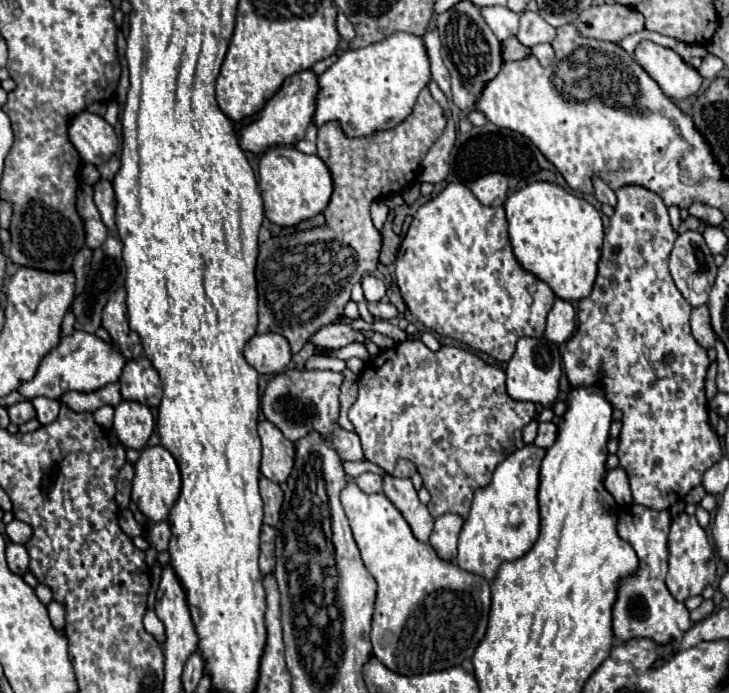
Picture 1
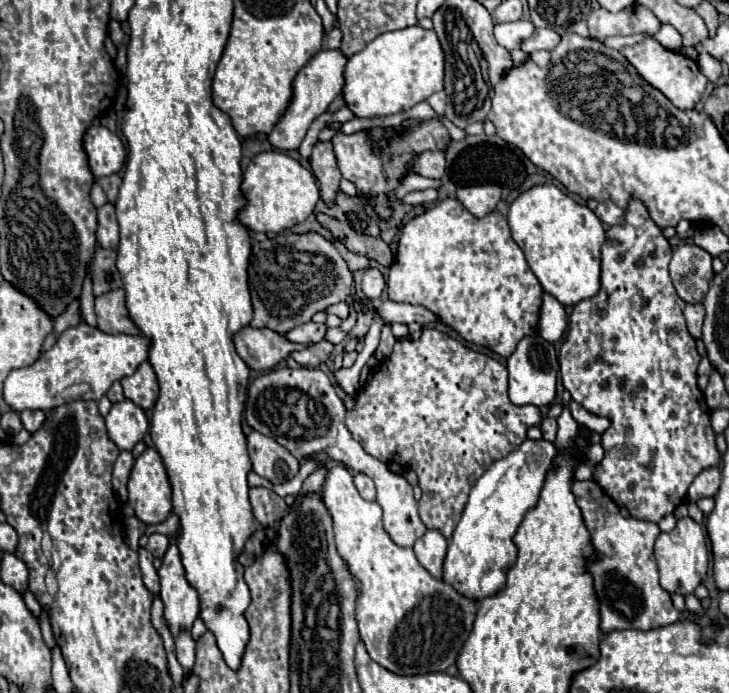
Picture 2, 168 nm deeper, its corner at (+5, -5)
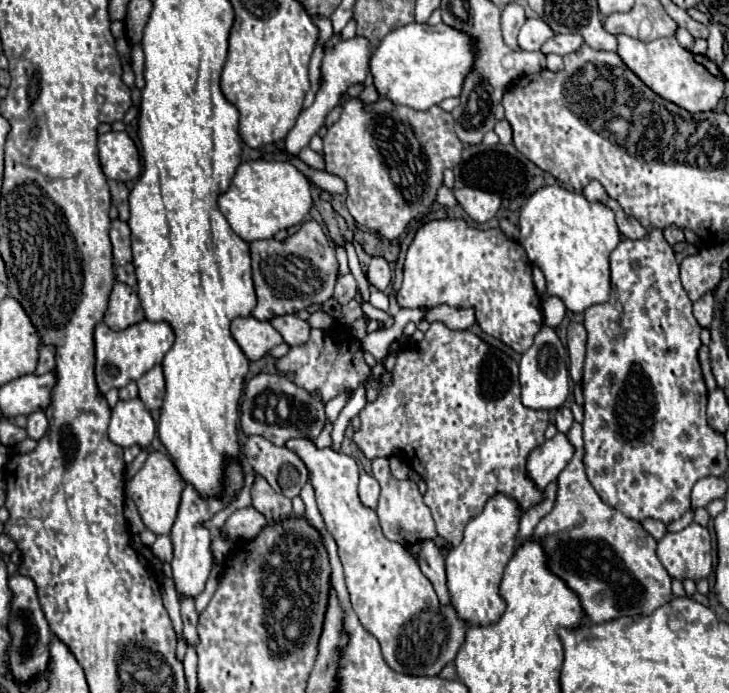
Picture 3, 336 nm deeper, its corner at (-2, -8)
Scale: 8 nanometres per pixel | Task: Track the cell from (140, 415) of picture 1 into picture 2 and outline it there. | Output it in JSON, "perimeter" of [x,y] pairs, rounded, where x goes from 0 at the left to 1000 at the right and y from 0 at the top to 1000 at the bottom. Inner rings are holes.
{"perimeter":[[[177,576],[155,582],[144,608],[147,608],[147,625],[152,636],[166,651],[180,651],[204,619],[199,593]]]}

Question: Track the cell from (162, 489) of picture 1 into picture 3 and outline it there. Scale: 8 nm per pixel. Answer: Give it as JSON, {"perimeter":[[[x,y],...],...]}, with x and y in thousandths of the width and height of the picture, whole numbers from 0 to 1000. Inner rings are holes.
{"perimeter":[[[209,652],[200,664],[200,670],[187,681],[187,687],[176,696],[176,716],[187,724],[189,739],[195,745],[195,753],[200,756],[203,765],[211,771],[233,771],[233,762],[241,750],[244,730],[247,730],[247,716],[252,707],[252,693],[241,681],[236,664],[222,655],[222,652]]]}

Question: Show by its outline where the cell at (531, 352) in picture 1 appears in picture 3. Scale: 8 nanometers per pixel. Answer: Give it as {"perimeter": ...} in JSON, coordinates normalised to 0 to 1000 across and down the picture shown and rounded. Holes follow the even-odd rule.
{"perimeter":[[[743,470],[735,482],[733,496],[716,511],[713,519],[713,557],[716,557],[716,583],[733,592],[763,592],[768,589],[782,566],[779,534],[776,534],[776,505],[763,485],[760,473]]]}

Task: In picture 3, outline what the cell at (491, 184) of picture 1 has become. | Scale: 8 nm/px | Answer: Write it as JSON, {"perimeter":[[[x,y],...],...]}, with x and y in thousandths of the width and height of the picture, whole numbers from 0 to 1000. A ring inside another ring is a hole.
{"perimeter":[[[639,268],[631,274],[623,274],[623,283],[626,283],[628,294],[639,303],[639,309],[656,323],[678,315],[686,300],[686,283],[680,283],[675,277],[656,274],[656,271]]]}

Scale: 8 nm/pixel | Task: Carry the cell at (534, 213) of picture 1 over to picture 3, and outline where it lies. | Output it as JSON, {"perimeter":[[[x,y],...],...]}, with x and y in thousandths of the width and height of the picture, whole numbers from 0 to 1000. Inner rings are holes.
{"perimeter":[[[743,268],[713,303],[713,343],[724,375],[749,398],[754,427],[765,427],[779,447],[801,450],[807,442],[829,439],[837,427],[834,369],[850,349],[850,332],[842,306],[823,294],[807,291],[798,280],[771,268]]]}

